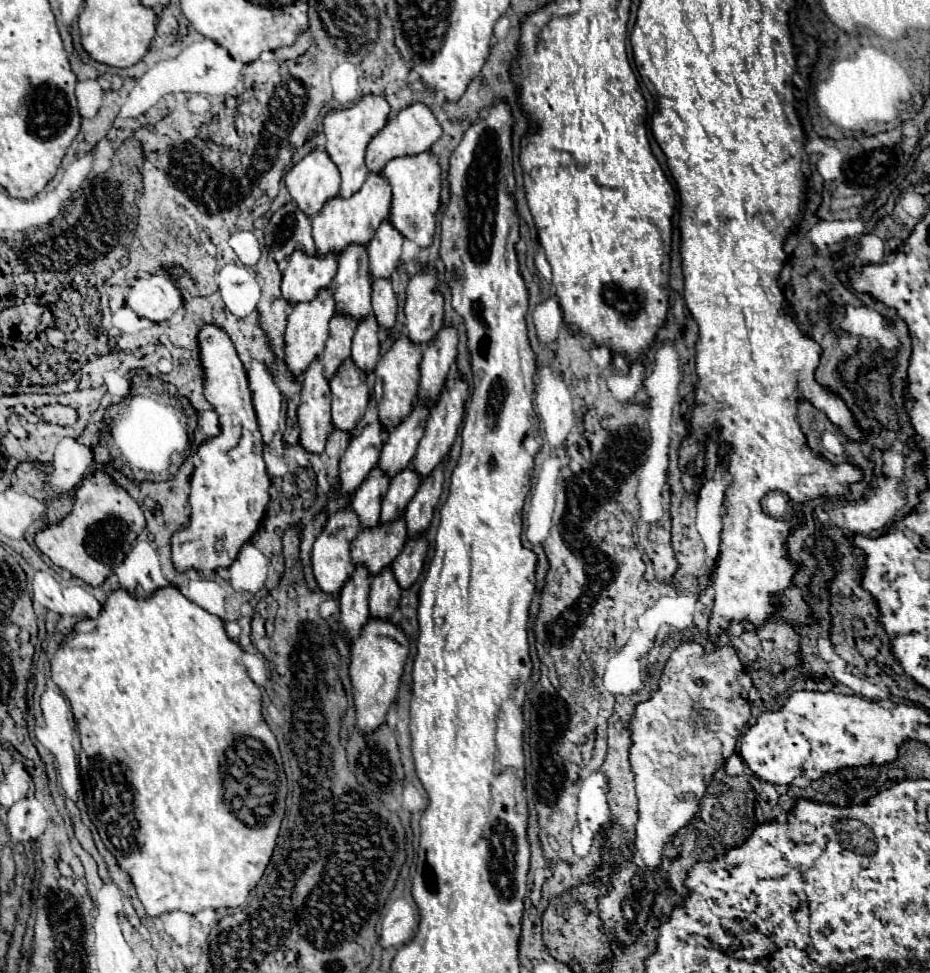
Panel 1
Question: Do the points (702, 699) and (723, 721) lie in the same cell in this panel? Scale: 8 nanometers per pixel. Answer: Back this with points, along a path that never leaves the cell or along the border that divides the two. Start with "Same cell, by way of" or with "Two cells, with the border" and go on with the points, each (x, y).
Same cell, by way of (724, 715)

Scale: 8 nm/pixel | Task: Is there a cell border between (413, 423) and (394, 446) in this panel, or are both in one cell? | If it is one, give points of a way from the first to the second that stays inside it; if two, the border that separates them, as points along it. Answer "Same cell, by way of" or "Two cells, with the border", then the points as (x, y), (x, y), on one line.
Same cell, by way of (401, 435)

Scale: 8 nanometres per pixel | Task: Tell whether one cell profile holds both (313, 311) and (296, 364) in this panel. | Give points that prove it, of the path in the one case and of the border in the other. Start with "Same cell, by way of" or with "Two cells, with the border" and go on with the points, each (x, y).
Same cell, by way of (308, 332), (294, 353)

